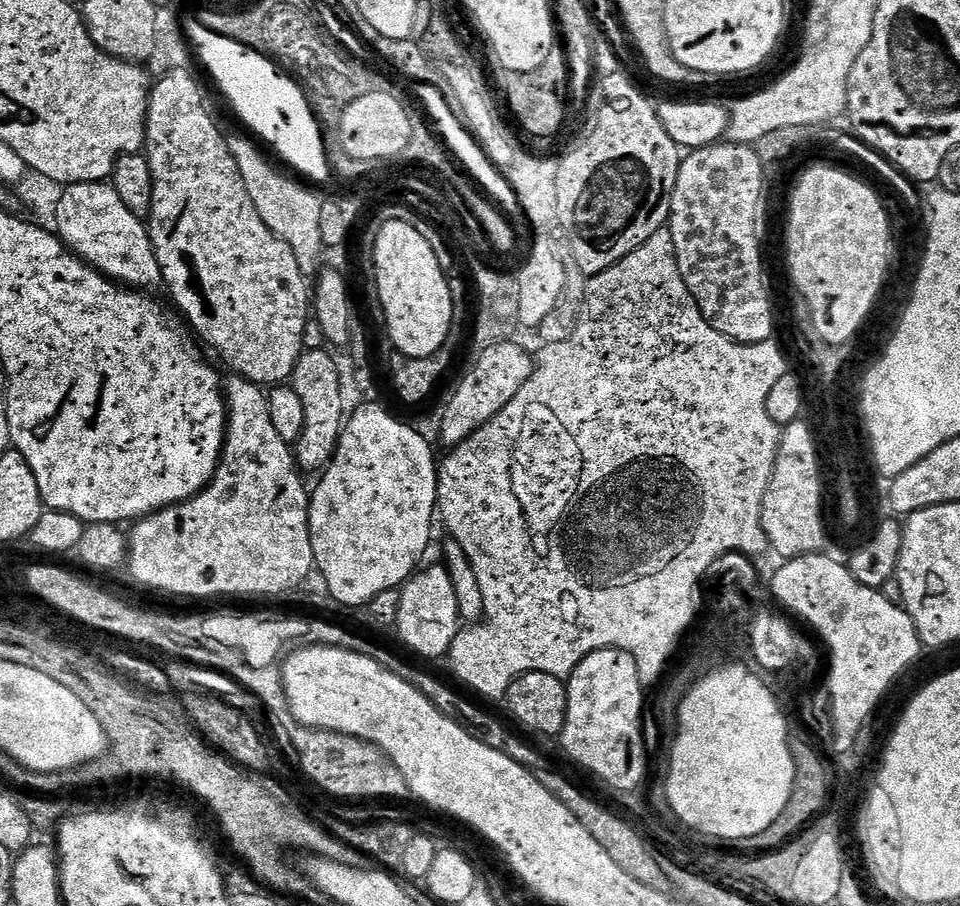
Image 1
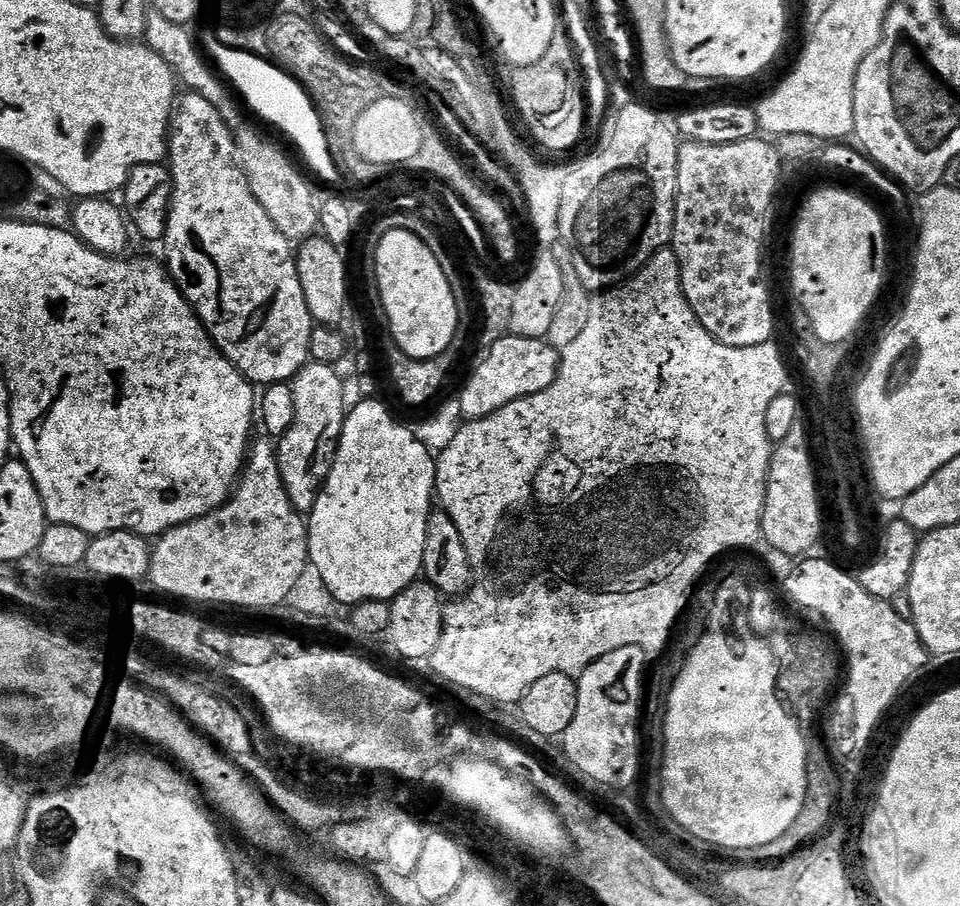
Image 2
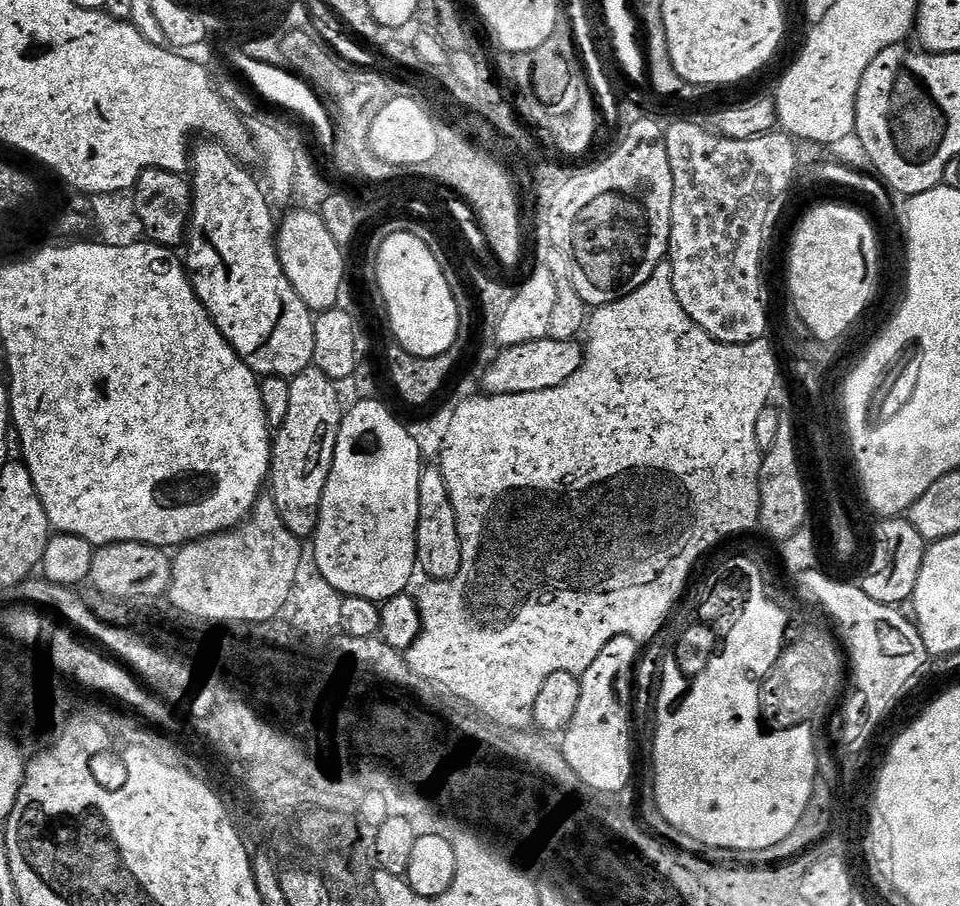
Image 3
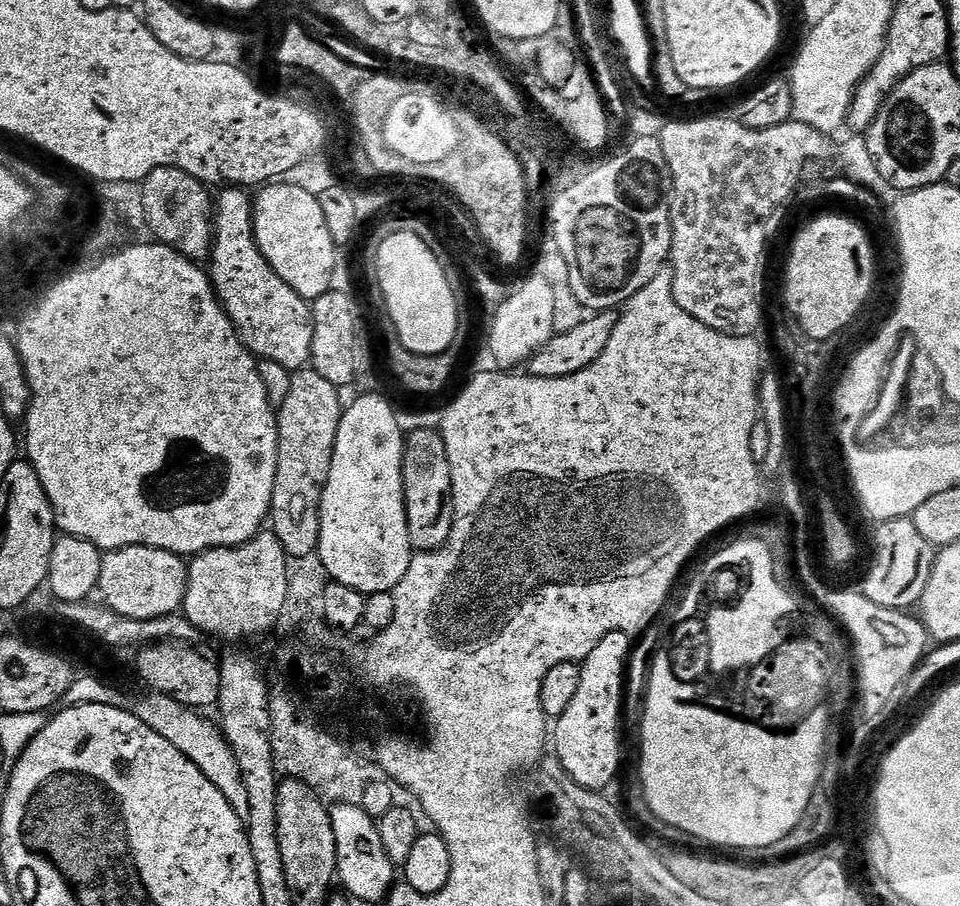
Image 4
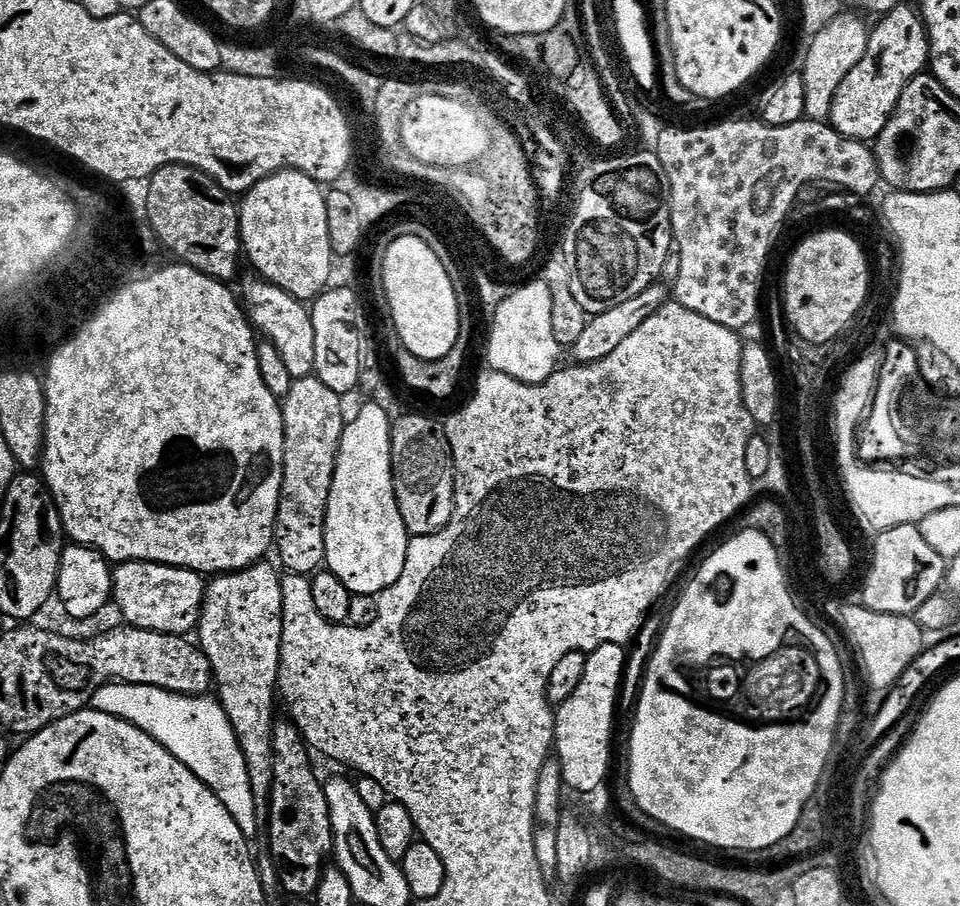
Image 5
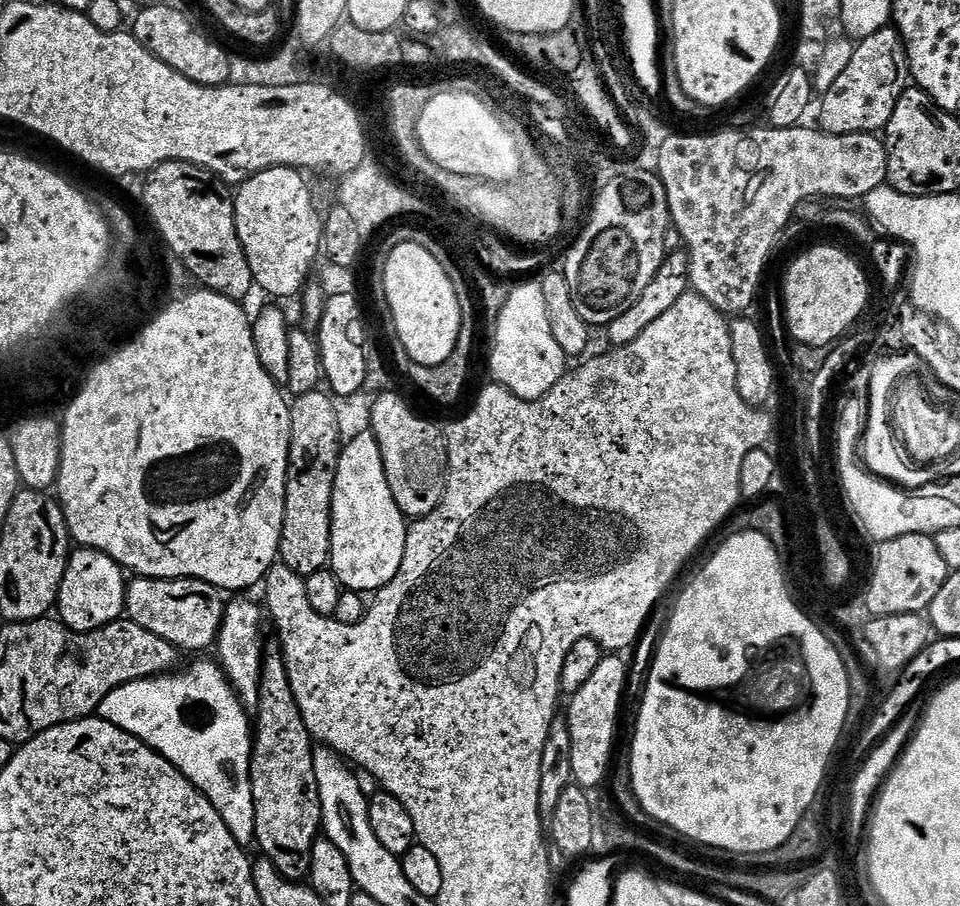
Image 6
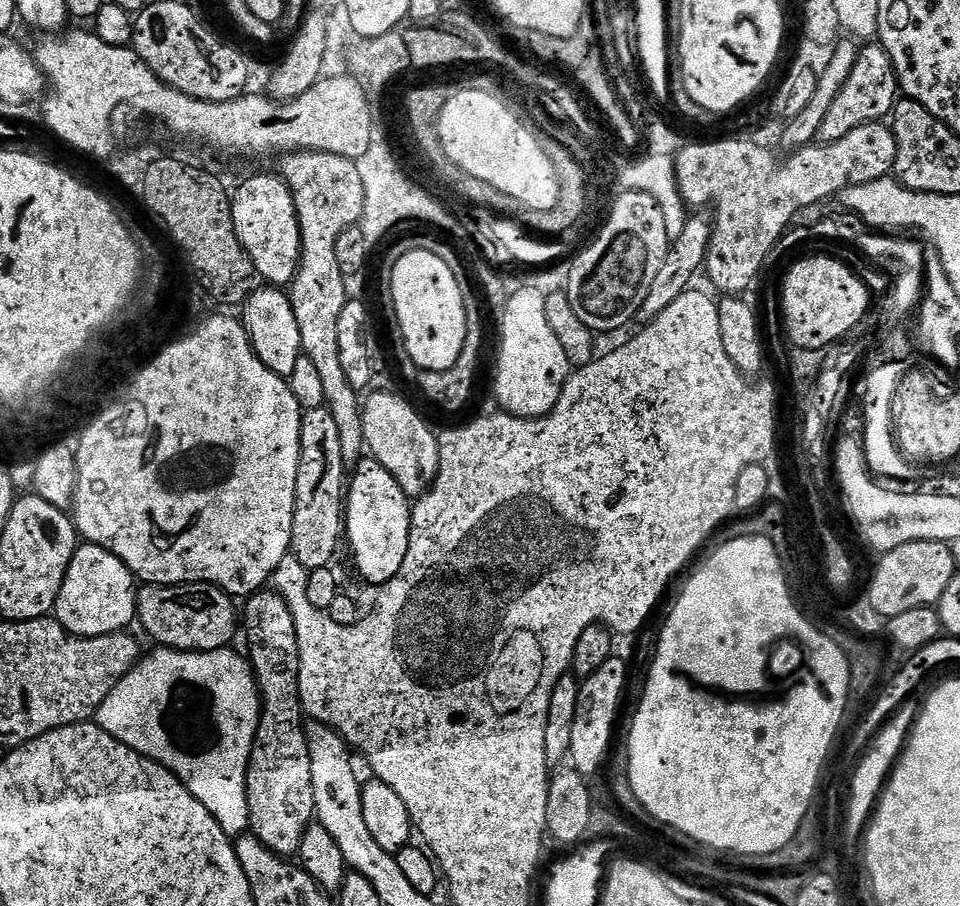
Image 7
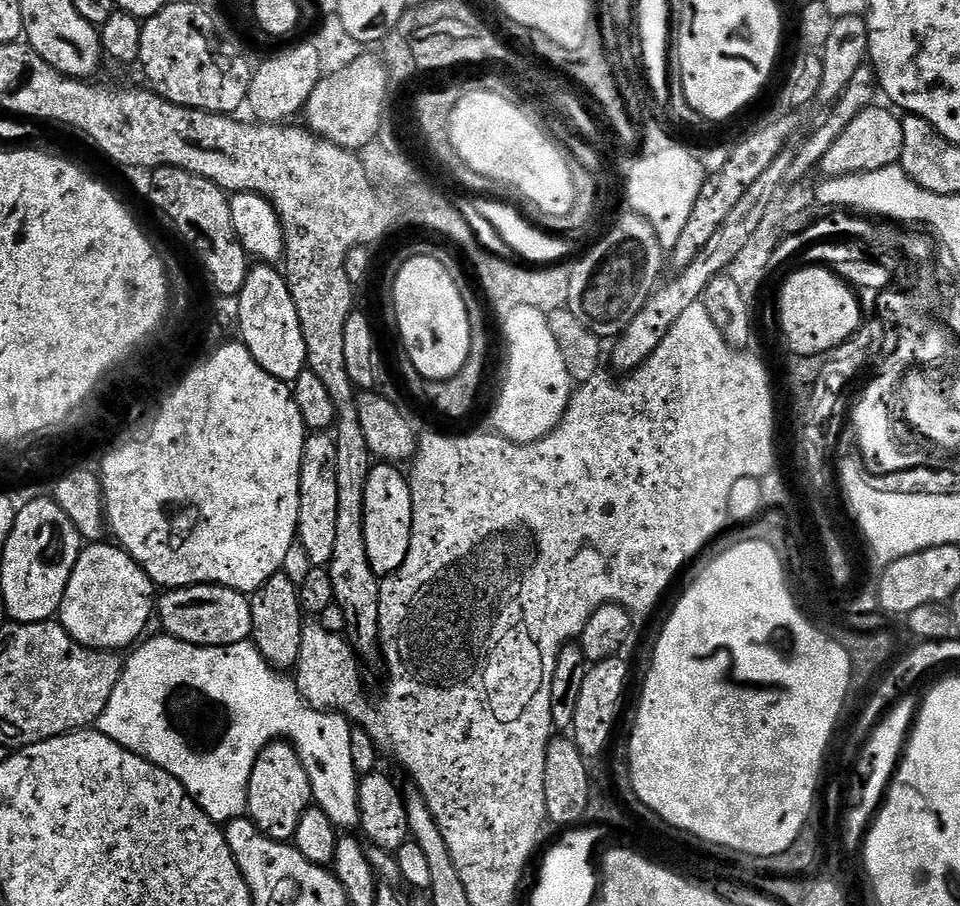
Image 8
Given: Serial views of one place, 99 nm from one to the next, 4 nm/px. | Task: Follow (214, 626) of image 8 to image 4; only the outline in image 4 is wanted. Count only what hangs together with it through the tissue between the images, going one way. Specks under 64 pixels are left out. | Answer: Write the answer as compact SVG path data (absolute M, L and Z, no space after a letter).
M130 546L129 548L119 548L113 552L103 553L99 595L104 595L102 600L108 608L126 618L150 620L179 613L184 607L187 589L188 564L172 552L158 550L150 546Z

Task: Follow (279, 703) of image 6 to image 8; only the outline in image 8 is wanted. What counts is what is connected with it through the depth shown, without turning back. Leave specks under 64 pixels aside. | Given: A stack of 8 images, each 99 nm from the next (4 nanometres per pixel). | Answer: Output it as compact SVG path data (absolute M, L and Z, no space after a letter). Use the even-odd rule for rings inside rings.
M281 570L273 574L257 592L250 596L253 610L251 643L268 665L277 670L295 669L302 650L302 634L306 616L300 606L300 589L289 573ZM283 740L272 741L258 754L250 774L247 819L263 836L288 842L293 839L299 820L312 803L312 783L299 754Z

